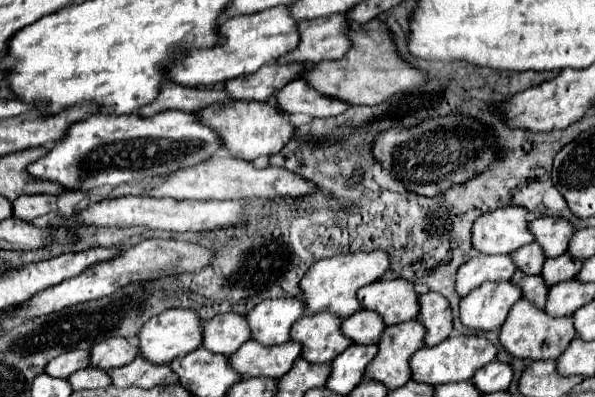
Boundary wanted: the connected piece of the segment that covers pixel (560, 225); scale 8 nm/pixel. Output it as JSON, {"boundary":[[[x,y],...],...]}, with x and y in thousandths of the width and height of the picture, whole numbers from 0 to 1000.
{"boundary":[[[908,547],[891,562],[891,577],[904,612],[911,612],[918,647],[938,647],[951,637],[951,622],[965,592],[965,572],[948,547]]]}

